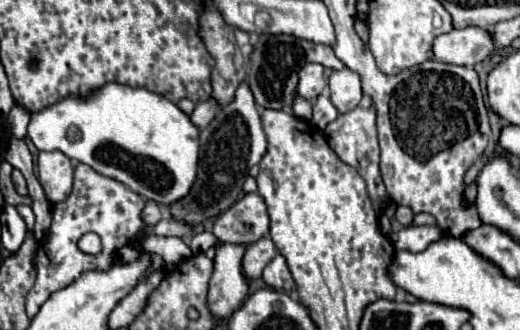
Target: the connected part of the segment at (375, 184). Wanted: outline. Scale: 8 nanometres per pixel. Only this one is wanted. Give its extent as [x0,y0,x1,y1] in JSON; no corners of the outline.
[325,95,387,213]

